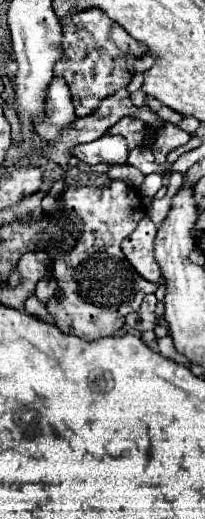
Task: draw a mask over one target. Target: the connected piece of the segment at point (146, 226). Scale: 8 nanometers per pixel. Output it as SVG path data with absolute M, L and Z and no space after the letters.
M145 215L135 231L131 235L127 235L121 243L121 251L127 257L127 261L135 267L135 271L151 281L151 283L159 283L161 281L161 271L159 265L153 259L153 241L155 241L155 233L157 227L155 223Z

